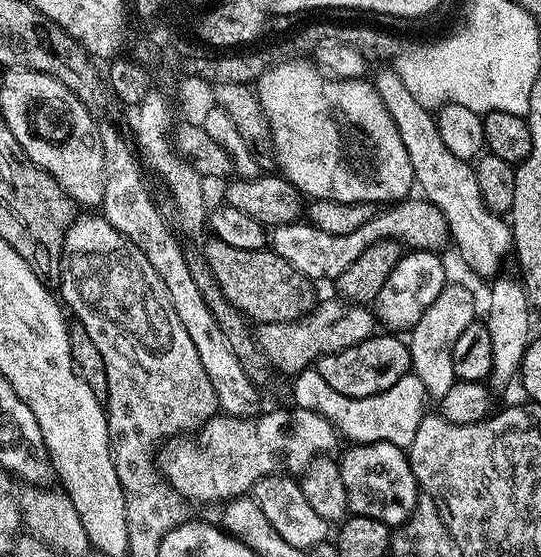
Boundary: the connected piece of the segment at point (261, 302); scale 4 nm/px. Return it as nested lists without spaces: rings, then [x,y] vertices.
[[[212,237],[208,246],[202,247],[202,252],[207,258],[209,268],[213,268],[213,276],[217,276],[217,284],[221,284],[221,292],[225,292],[225,300],[238,308],[252,323],[265,322],[292,322],[305,314],[310,314],[316,305],[315,290],[312,279],[305,277],[293,264],[281,260],[270,248],[261,250],[246,250],[245,248],[232,248],[221,239]]]

